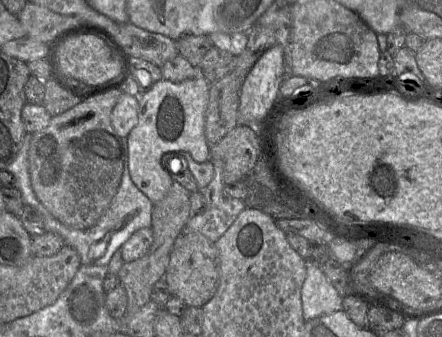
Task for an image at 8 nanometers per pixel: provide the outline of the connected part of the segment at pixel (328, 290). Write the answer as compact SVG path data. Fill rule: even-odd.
M306 260L306 277L301 288L304 321L342 310L342 297L320 267Z

